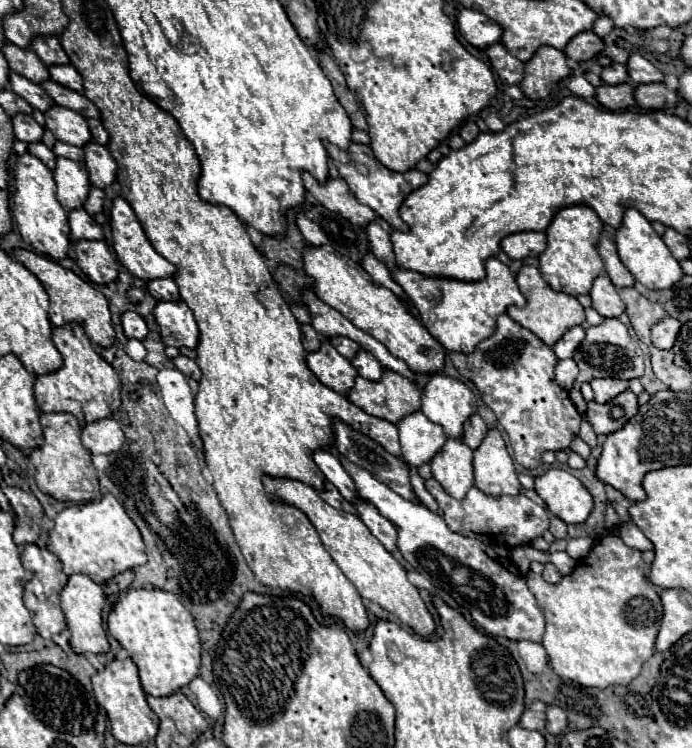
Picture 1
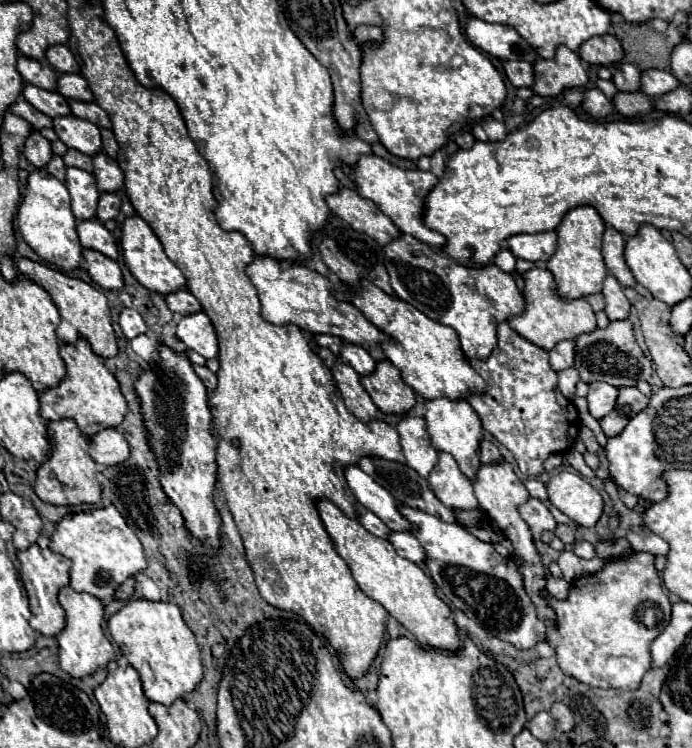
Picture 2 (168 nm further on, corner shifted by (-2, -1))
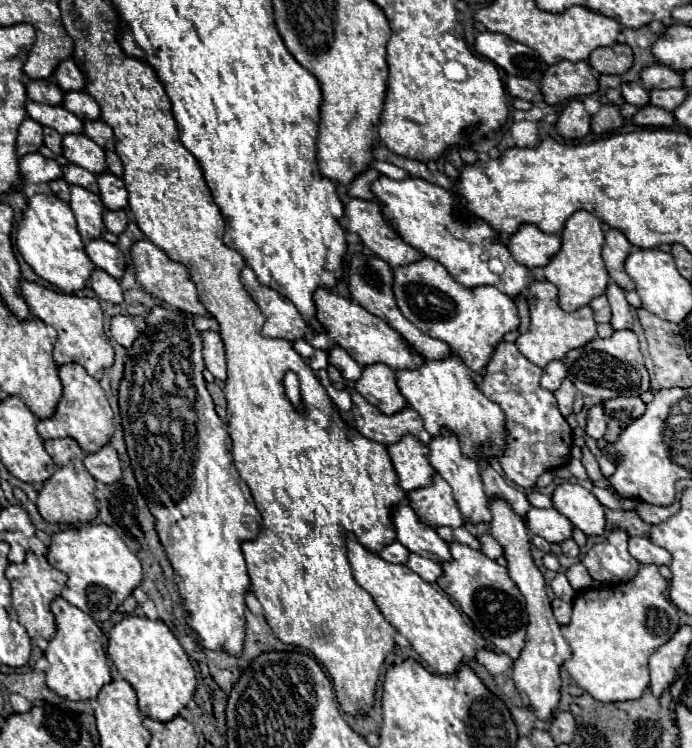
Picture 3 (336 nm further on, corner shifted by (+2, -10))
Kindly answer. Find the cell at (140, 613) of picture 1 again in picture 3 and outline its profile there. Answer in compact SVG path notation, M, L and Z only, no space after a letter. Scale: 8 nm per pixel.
M134 614L126 616L110 630L108 656L136 690L140 710L148 718L168 722L192 700L196 688L194 666L172 630L162 620L150 620Z

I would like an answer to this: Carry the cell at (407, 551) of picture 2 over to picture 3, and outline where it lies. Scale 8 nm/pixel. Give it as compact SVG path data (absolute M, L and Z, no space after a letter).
M408 554L408 562L406 566L416 572L420 578L424 578L426 582L436 582L436 578L442 574L442 568L438 562L430 560L430 558L424 558L424 556L418 556L418 554Z

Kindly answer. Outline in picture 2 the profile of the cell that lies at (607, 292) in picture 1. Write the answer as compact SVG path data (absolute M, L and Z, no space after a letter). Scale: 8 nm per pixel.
M608 275L604 281L604 299L606 299L606 315L610 321L618 321L618 319L628 319L630 313L630 301L626 299L620 283L616 281L616 277Z

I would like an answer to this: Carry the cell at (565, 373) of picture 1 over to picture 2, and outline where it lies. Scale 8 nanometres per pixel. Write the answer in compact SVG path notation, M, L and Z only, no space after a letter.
M574 367L564 369L564 371L558 373L558 389L560 389L560 393L562 393L568 401L574 399L574 391L576 391L576 383L578 383L578 381L580 381L580 375L576 373Z

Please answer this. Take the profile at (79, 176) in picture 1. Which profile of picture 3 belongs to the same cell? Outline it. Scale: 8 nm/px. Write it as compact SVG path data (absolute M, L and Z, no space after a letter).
M70 186L70 194L72 194L70 208L76 216L76 224L82 240L88 242L100 238L104 232L104 222L102 222L104 204L100 202L100 198L84 190L82 186Z

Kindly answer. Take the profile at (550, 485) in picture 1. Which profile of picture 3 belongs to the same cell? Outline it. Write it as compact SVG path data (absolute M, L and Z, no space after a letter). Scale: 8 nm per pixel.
M560 484L552 494L552 504L586 536L600 536L604 532L604 506L580 484Z

